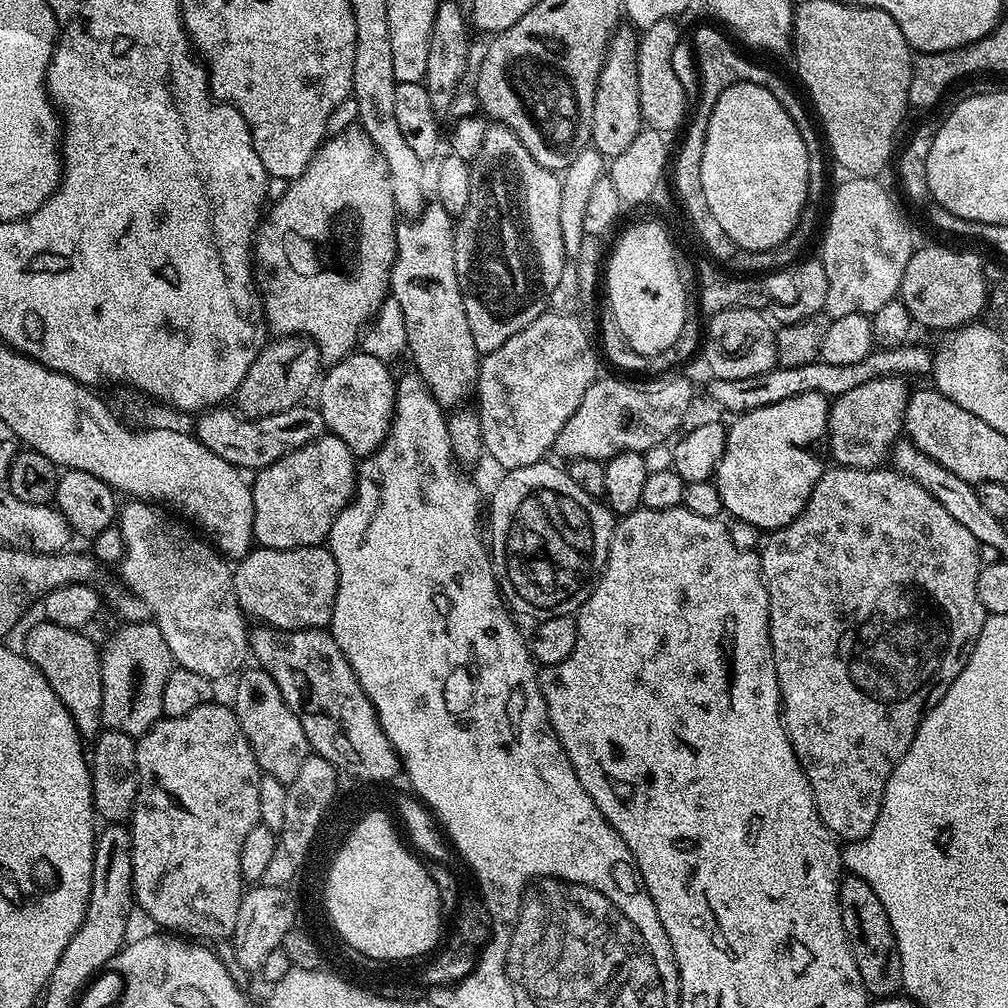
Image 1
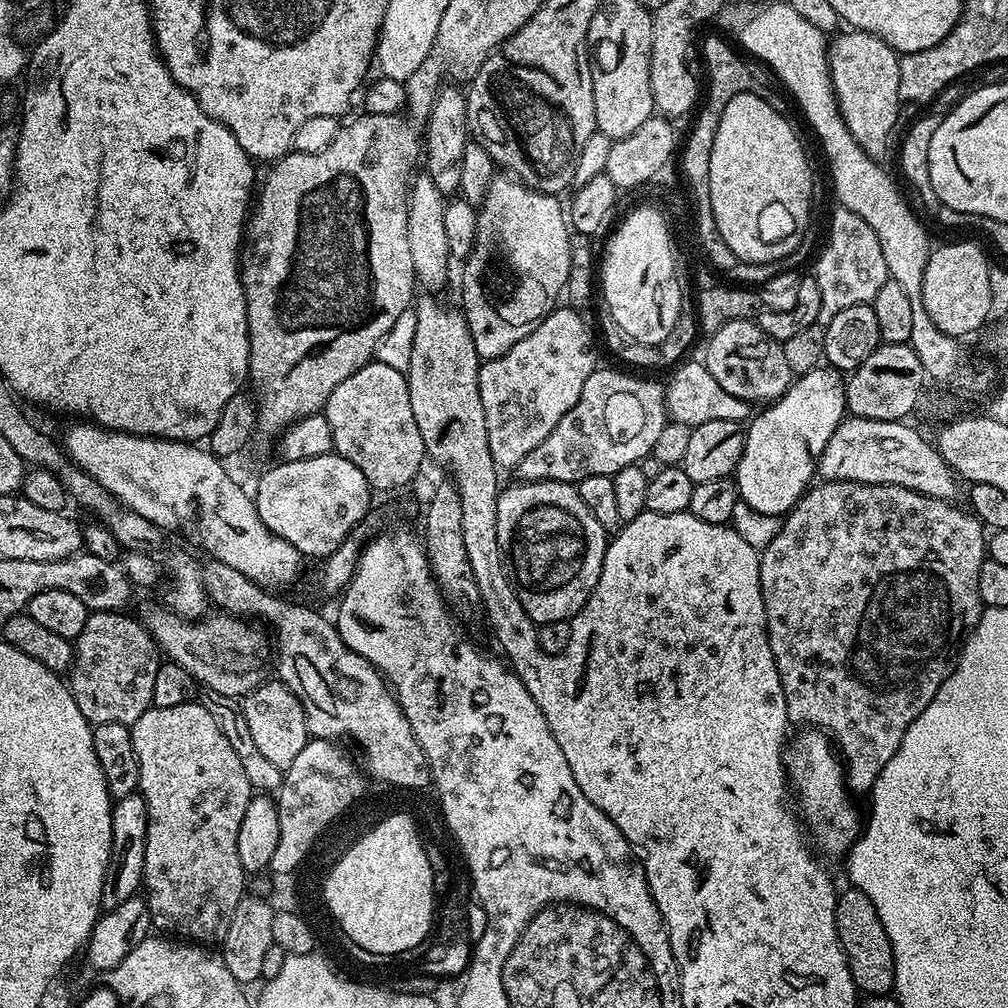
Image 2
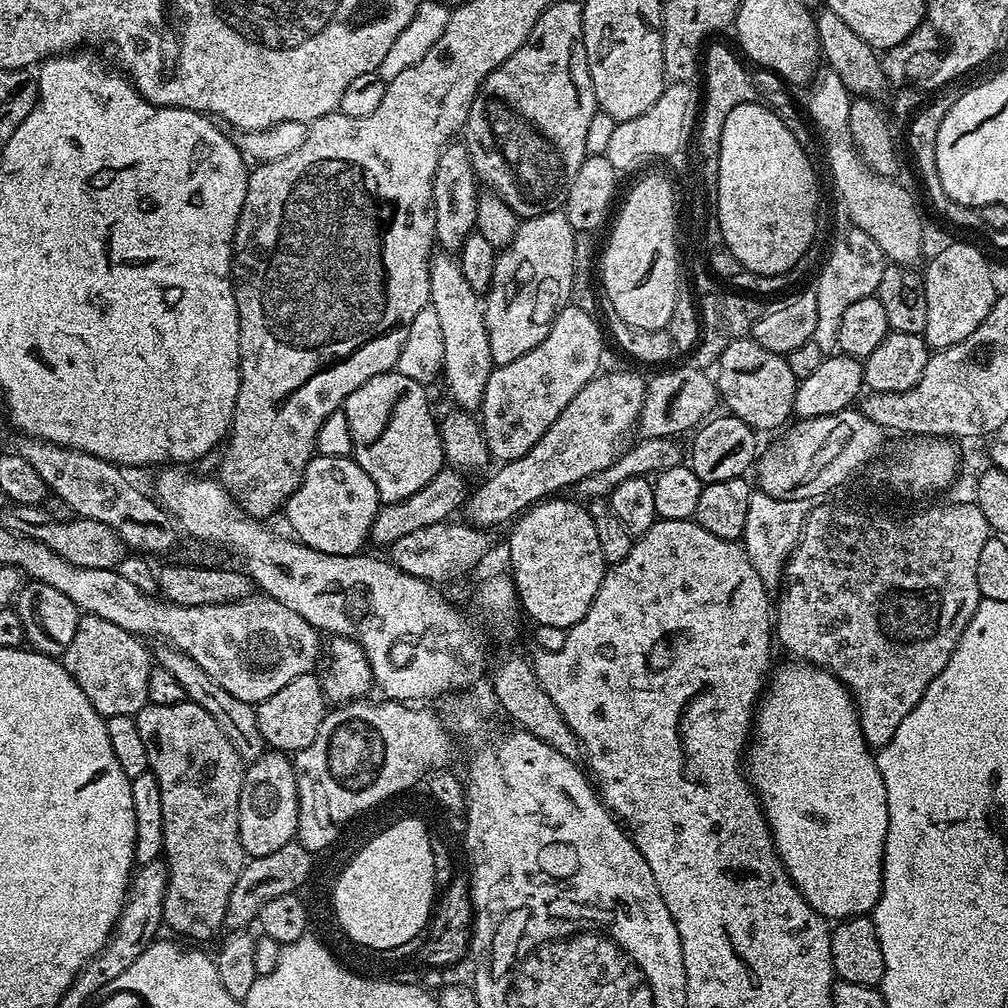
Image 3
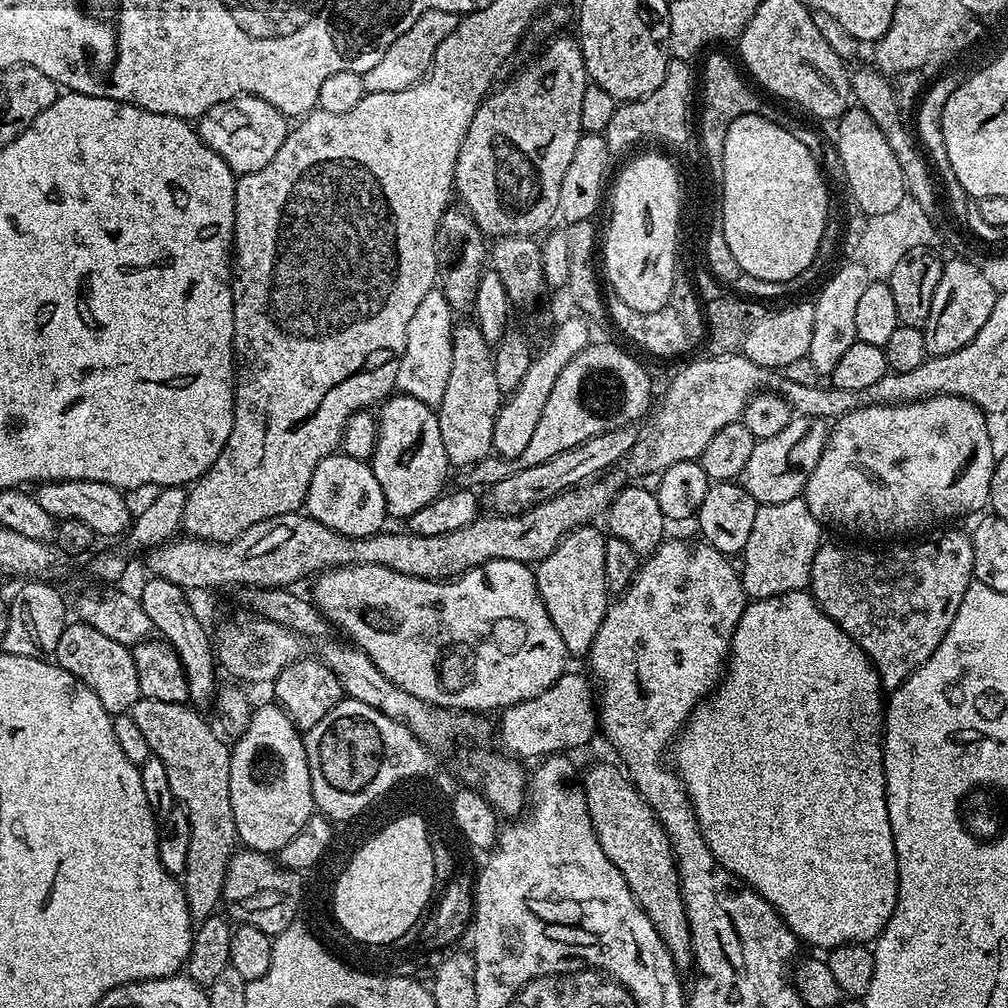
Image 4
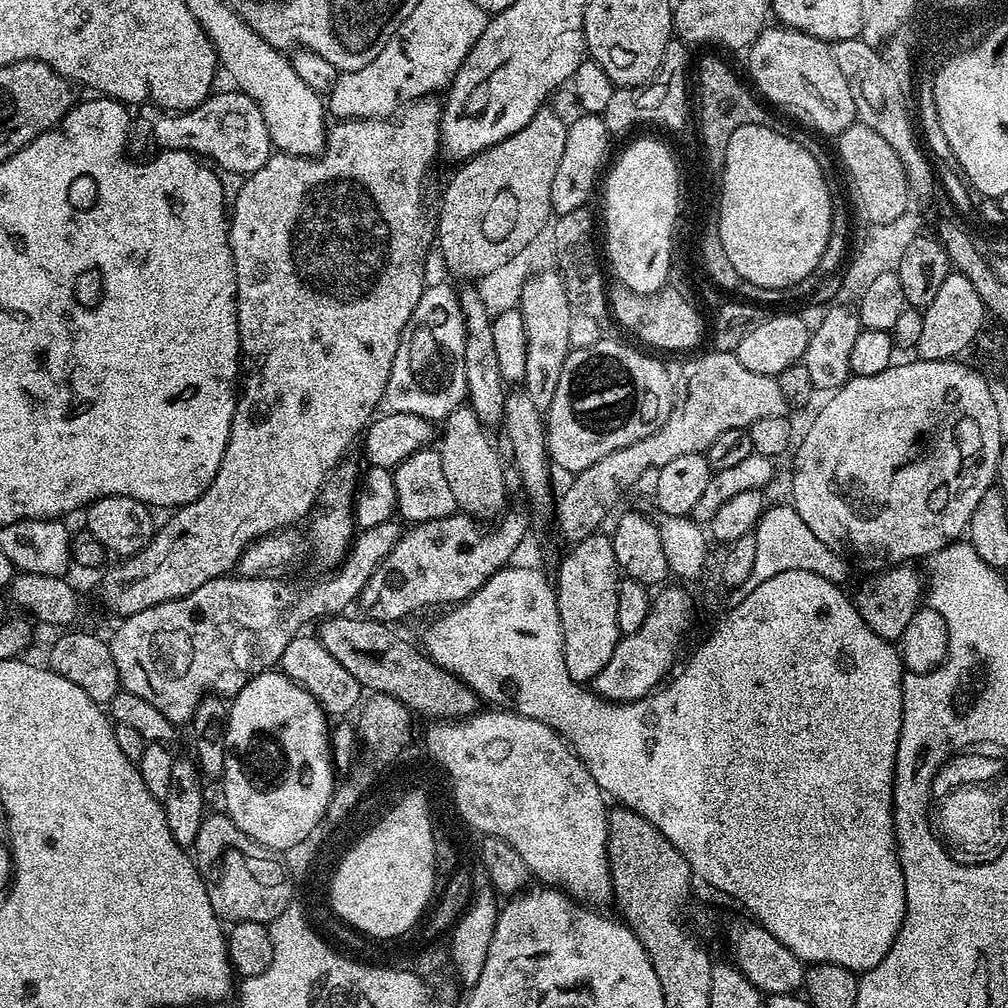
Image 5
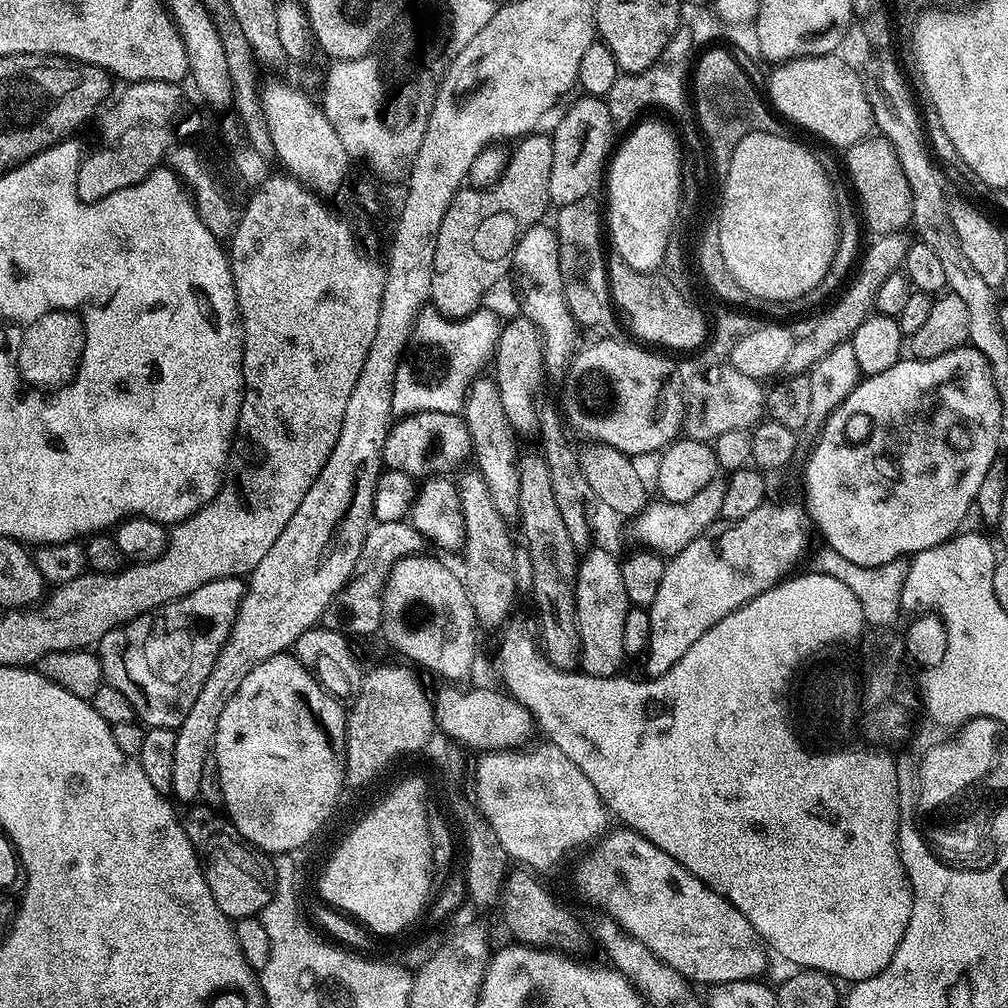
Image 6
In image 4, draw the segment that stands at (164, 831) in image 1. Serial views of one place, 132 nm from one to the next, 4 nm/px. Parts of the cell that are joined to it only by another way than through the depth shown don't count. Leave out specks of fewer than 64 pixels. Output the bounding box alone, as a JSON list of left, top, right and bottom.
[130,698,238,921]

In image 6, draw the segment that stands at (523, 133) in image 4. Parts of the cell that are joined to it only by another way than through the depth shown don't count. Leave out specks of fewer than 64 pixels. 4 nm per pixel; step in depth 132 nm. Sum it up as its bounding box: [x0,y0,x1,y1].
[430,134,554,320]

